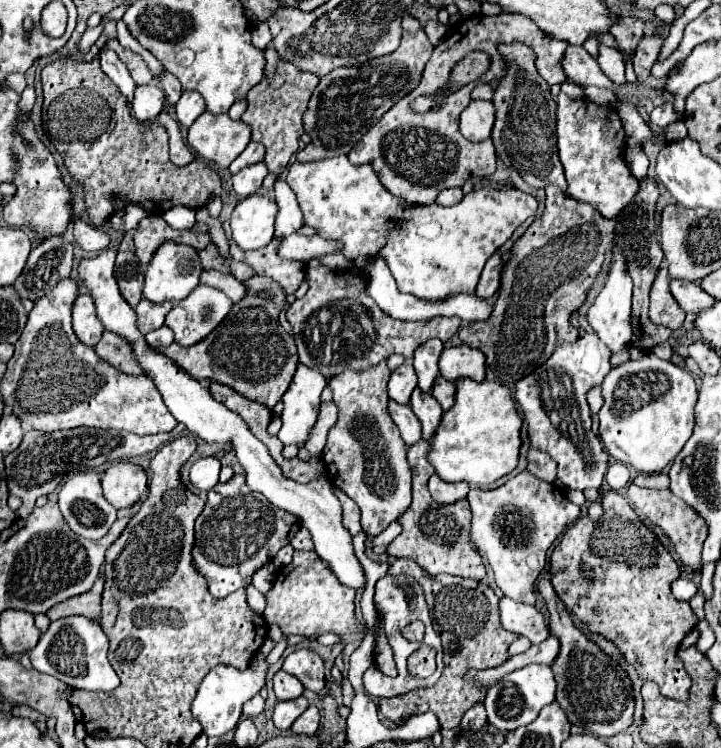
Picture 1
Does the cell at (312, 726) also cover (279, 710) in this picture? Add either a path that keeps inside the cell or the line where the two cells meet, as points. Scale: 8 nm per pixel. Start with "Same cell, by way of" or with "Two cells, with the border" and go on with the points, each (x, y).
Two cells, with the border (288, 733), (290, 727), (292, 727), (292, 725), (306, 712), (306, 709), (308, 709), (308, 707), (311, 704)

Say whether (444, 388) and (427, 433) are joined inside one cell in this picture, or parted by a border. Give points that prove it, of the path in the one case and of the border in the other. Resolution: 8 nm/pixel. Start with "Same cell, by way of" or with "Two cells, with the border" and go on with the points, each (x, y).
Two cells, with the border (431, 392), (431, 394), (436, 398), (436, 401), (438, 401), (438, 403), (442, 406), (442, 409), (445, 412)

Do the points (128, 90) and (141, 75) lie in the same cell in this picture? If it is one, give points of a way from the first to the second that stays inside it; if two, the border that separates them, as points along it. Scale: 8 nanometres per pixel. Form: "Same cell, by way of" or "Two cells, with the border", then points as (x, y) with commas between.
Two cells, with the border (105, 48), (116, 52), (116, 55), (128, 68), (137, 86)

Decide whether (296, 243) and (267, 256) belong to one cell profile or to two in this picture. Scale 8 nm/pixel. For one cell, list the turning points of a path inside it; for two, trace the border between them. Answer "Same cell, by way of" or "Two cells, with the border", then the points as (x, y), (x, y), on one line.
Two cells, with the border (283, 238), (282, 244), (278, 249), (278, 255), (284, 259), (298, 260), (305, 264)

